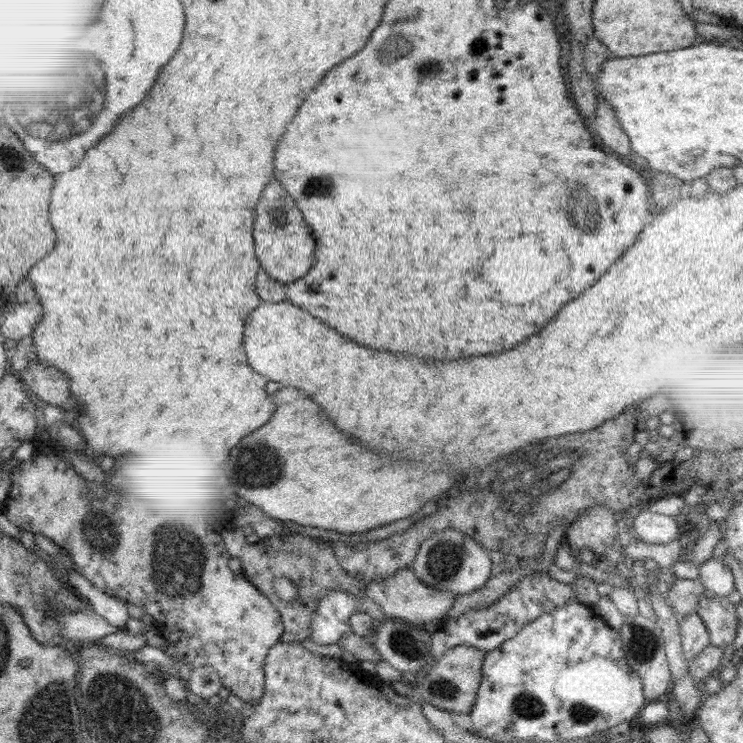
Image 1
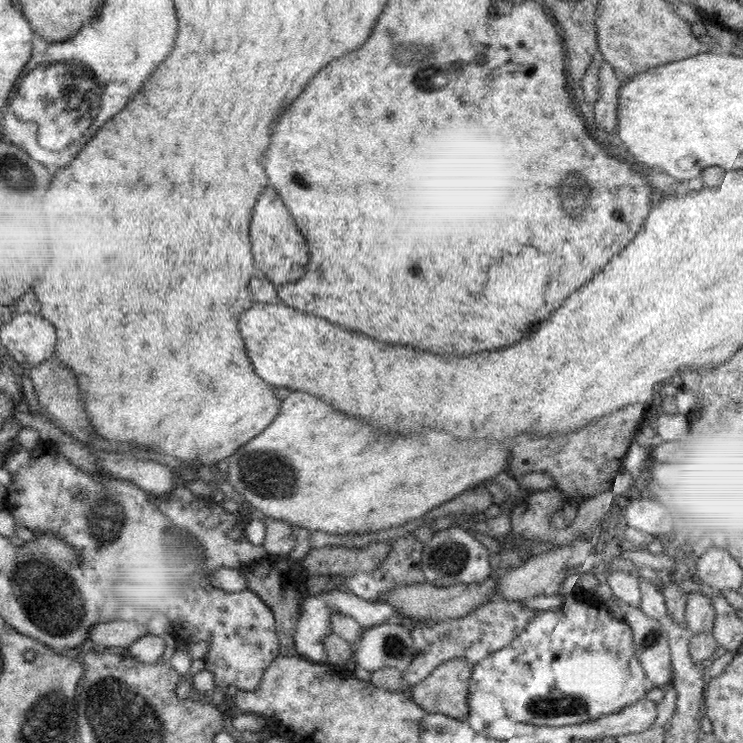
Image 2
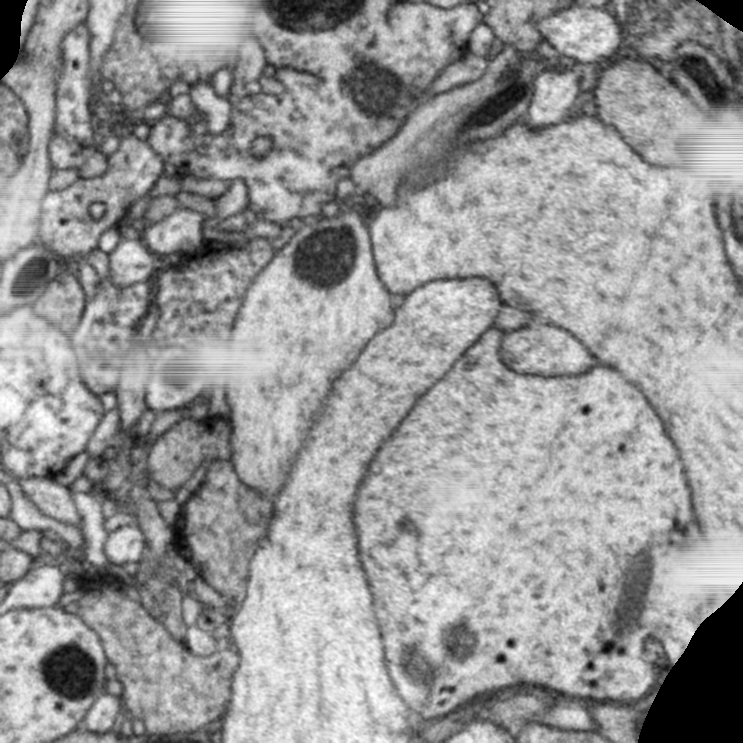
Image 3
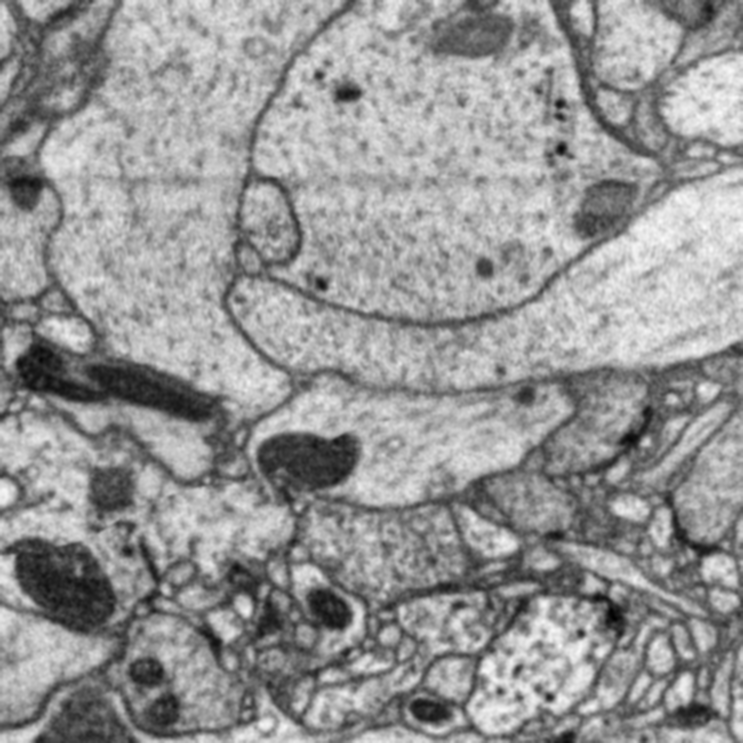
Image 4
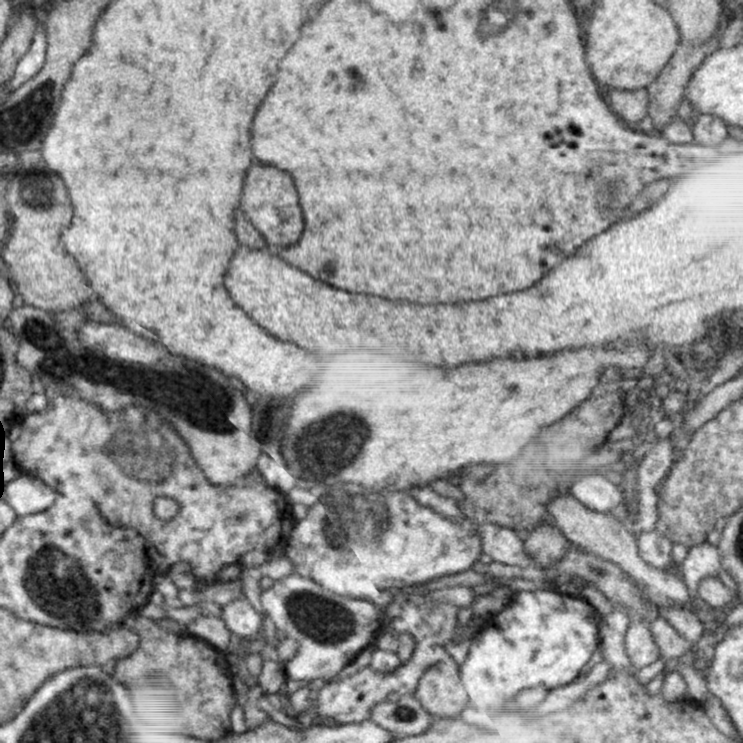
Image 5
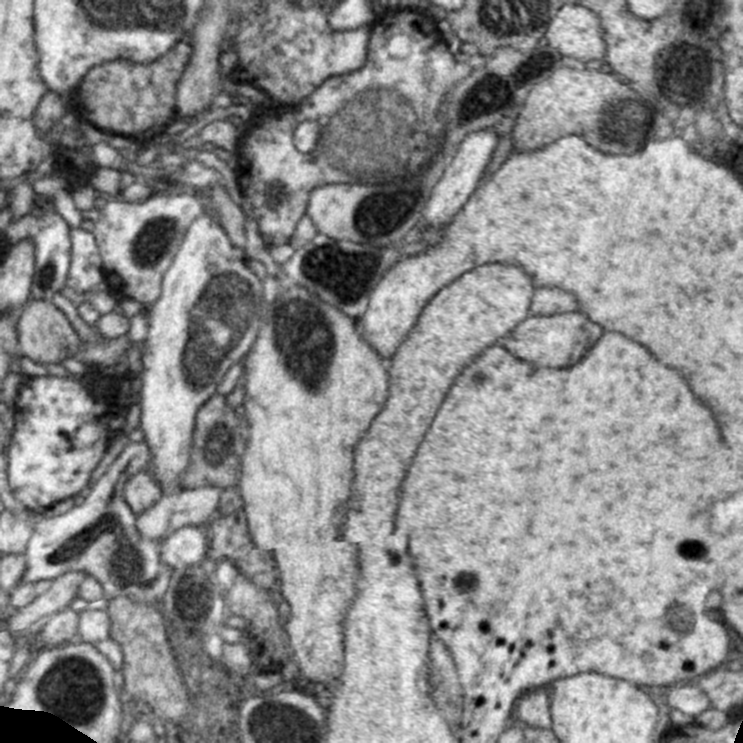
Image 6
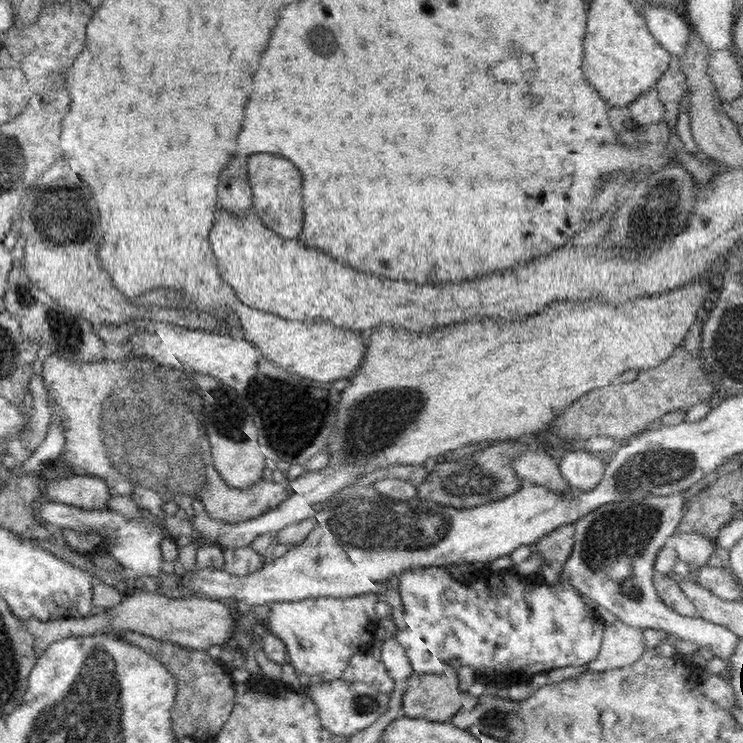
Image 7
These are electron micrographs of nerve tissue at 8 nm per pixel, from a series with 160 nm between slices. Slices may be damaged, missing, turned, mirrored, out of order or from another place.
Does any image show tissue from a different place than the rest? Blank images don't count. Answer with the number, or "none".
none

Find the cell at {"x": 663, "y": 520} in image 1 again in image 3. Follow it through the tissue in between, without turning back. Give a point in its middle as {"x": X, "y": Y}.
{"x": 125, "y": 545}

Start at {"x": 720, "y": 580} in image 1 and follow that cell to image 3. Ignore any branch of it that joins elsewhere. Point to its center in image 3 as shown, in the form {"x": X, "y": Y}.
{"x": 40, "y": 586}

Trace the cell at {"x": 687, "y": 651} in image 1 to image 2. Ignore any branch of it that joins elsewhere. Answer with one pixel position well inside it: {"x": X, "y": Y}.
{"x": 700, "y": 614}

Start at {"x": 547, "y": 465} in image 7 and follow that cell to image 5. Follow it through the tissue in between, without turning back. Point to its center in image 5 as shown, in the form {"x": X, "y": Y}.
{"x": 599, "y": 534}

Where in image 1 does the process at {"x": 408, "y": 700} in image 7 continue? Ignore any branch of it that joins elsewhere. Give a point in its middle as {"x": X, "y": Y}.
{"x": 452, "y": 682}

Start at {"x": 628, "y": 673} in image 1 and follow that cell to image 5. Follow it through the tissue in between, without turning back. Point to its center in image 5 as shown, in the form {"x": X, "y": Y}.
{"x": 545, "y": 638}

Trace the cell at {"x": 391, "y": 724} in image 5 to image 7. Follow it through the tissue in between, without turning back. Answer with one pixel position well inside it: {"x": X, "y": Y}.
{"x": 344, "y": 708}

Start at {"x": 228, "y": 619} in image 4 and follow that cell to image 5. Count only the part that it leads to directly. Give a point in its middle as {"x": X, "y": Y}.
{"x": 241, "y": 618}

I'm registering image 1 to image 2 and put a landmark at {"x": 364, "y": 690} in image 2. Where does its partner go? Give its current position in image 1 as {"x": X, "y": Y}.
{"x": 368, "y": 681}

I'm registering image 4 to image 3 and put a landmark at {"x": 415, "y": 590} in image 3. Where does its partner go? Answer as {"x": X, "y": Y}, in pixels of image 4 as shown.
{"x": 539, "y": 240}

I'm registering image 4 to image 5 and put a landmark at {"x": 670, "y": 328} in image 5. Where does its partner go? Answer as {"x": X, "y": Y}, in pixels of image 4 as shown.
{"x": 666, "y": 337}

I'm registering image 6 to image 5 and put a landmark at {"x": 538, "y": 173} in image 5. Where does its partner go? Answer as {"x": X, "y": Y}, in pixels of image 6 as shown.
{"x": 506, "y": 595}

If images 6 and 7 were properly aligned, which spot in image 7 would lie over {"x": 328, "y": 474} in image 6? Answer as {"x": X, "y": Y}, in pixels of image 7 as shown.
{"x": 474, "y": 367}

